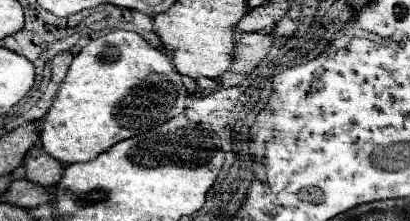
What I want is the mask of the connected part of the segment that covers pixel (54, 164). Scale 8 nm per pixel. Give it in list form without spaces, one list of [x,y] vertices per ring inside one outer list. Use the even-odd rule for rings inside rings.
[[[38,146],[28,150],[24,158],[24,178],[26,180],[42,188],[50,188],[60,180],[60,174],[62,174],[62,162],[54,160],[50,154],[46,154]]]

